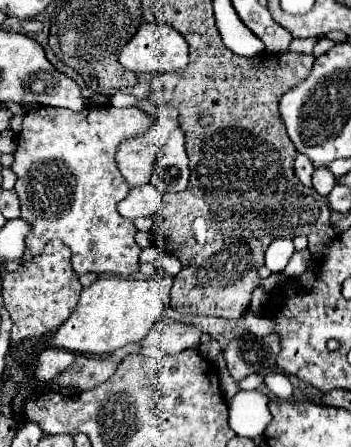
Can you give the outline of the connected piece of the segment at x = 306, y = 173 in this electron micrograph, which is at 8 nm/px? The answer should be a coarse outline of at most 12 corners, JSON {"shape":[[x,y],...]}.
{"shape":[[305,154],[295,158],[295,176],[311,186],[313,162]]}

